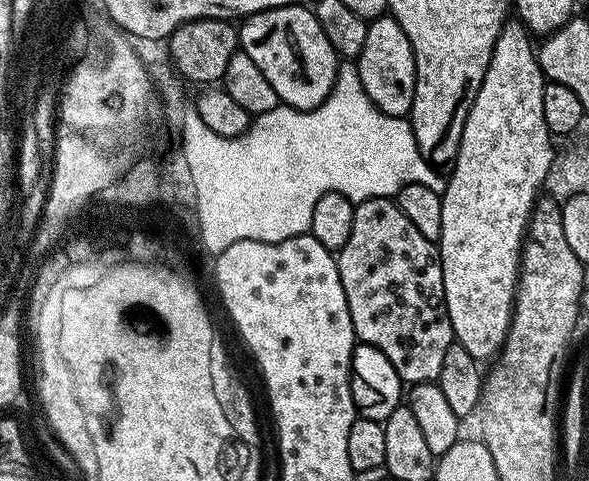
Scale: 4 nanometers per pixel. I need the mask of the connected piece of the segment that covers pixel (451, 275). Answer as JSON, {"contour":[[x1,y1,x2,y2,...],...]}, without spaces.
{"contour":[[509,18,502,24,499,30,499,38,495,38,495,46,491,50,491,62,487,62,487,74,483,74,483,82,475,94,475,102,467,114,467,122,463,126,463,134,459,142,459,150,451,165,445,181,445,190,441,193,441,205,443,206,443,230,439,241,439,251,441,254,441,269,443,270,443,294,447,302,447,314,451,318,453,327,453,338,456,343,471,354,479,362,489,362,500,352,511,326,513,317,513,300,517,297,517,275,521,273,521,245,525,242,525,234,529,226,529,217,533,214,533,205,537,203,546,187,549,179,549,171,553,165,555,149,551,133,547,130,547,121,543,118,543,90,547,83,545,75,541,72,541,67,537,61,537,54,534,44,529,42,531,33,520,19]]}

